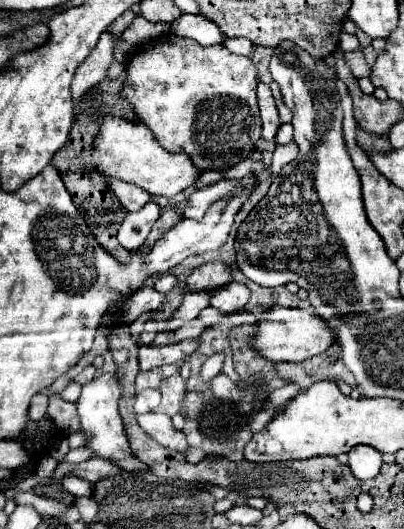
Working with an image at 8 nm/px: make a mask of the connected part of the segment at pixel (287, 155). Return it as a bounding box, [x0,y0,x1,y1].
[269,141,297,175]

